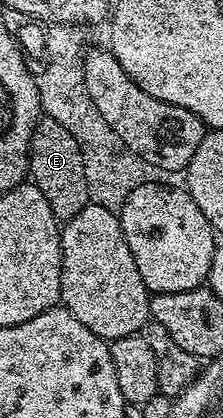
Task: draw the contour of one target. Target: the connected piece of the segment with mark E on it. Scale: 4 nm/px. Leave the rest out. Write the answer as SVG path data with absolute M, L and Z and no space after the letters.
M46 115L37 121L29 143L28 179L39 190L43 190L43 198L47 198L47 206L51 206L51 214L55 214L58 222L75 218L75 214L79 214L79 210L90 203L80 144L62 123Z

